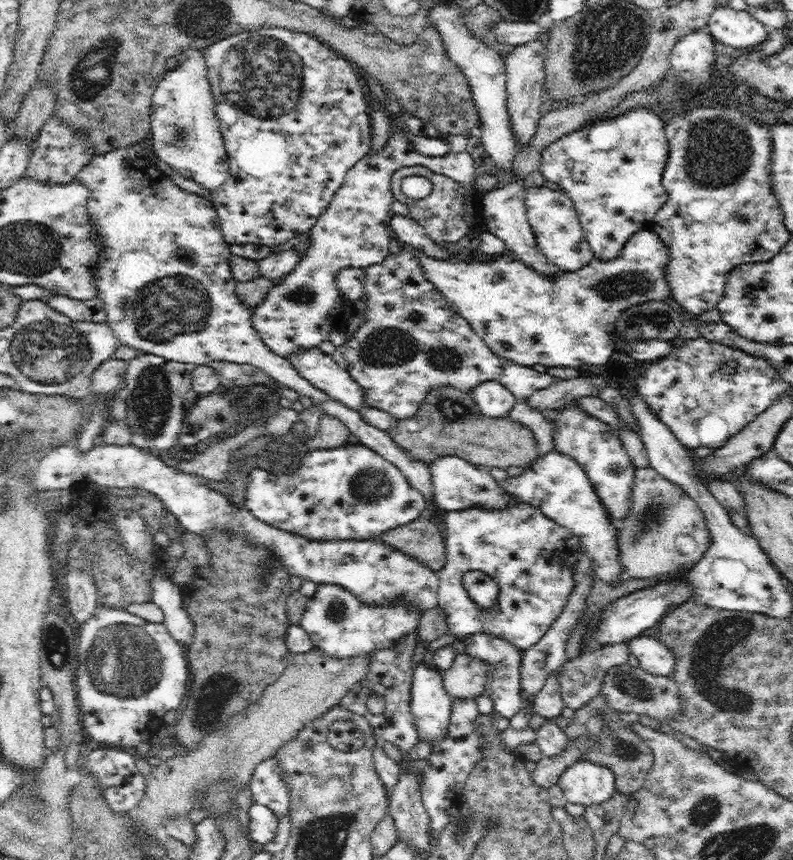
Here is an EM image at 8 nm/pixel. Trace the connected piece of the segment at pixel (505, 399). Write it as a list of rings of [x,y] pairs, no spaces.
[[[496,380],[482,382],[471,391],[471,396],[476,401],[480,412],[490,417],[508,416],[518,400],[511,390],[506,389]]]

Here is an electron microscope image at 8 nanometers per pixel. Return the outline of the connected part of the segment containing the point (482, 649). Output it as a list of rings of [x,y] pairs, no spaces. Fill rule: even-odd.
[[[482,632],[468,635],[463,642],[466,653],[483,660],[489,666],[485,693],[493,700],[492,710],[510,720],[514,714],[517,714],[523,708],[523,700],[520,695],[520,664],[524,650],[514,647],[514,644],[509,643],[508,640]]]

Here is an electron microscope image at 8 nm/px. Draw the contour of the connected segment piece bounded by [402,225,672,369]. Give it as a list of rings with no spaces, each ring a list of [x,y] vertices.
[[[647,225],[645,228],[642,228],[636,235],[633,235],[629,238],[629,242],[624,246],[620,256],[617,256],[615,260],[610,261],[600,261],[598,258],[594,258],[590,264],[585,268],[578,270],[577,272],[564,272],[560,275],[557,275],[554,279],[550,277],[544,277],[542,274],[534,271],[530,267],[526,267],[526,264],[522,263],[516,253],[506,250],[504,254],[493,256],[487,258],[484,262],[458,262],[450,260],[438,260],[434,256],[428,256],[424,253],[415,251],[408,244],[402,244],[402,250],[407,252],[414,253],[416,252],[417,258],[420,260],[424,276],[431,283],[434,284],[434,288],[446,298],[454,308],[455,312],[458,312],[458,315],[462,316],[470,326],[472,330],[485,340],[485,343],[488,347],[491,348],[491,351],[506,360],[514,361],[516,364],[523,365],[526,367],[534,367],[535,364],[541,364],[542,366],[552,368],[552,367],[570,367],[578,369],[583,365],[592,365],[592,366],[602,366],[610,362],[610,357],[617,348],[613,343],[613,336],[611,336],[612,330],[615,328],[616,321],[620,318],[620,314],[626,310],[626,308],[633,307],[636,304],[644,304],[646,302],[665,302],[666,299],[672,298],[672,292],[670,290],[670,283],[666,281],[666,264],[670,260],[668,256],[668,248],[662,242],[662,238],[658,237],[656,232],[650,229],[650,226]]]

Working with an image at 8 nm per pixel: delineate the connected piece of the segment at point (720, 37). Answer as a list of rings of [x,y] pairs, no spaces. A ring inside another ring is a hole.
[[[729,6],[716,7],[708,26],[713,39],[734,48],[758,46],[769,36],[764,25],[750,11],[737,11]]]

